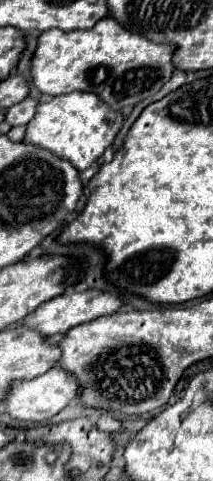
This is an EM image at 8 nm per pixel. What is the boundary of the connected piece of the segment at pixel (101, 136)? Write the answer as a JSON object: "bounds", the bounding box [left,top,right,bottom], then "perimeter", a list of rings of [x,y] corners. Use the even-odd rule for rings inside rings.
{"bounds":[23,91,123,171],"perimeter":[[[73,91],[67,95],[53,97],[47,103],[39,103],[35,119],[27,123],[23,141],[51,151],[53,155],[59,155],[61,159],[75,165],[75,169],[83,171],[91,167],[103,155],[103,151],[113,143],[121,125],[123,125],[121,113],[107,107],[107,103],[103,103],[97,95]]]}

